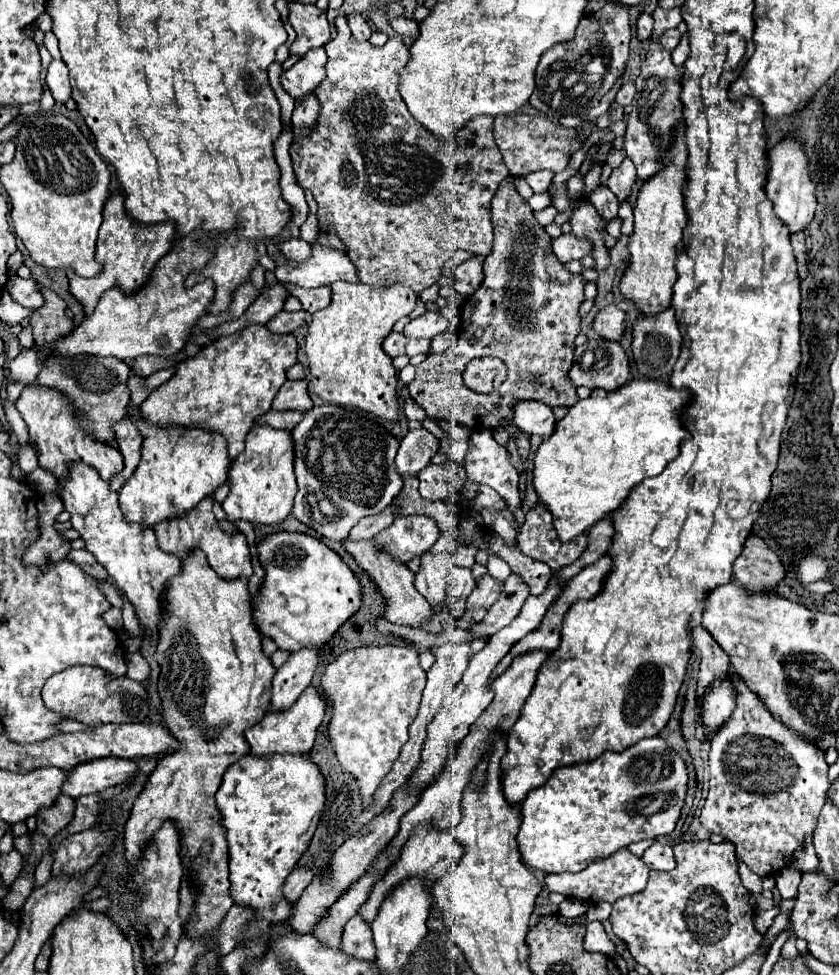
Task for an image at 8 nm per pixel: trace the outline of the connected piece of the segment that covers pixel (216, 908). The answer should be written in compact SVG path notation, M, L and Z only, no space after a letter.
M191 550L181 564L181 572L167 582L163 596L163 618L159 622L159 646L155 652L155 660L161 666L157 690L163 702L163 720L171 734L179 738L181 750L167 754L157 762L155 772L149 776L149 782L137 796L131 818L125 824L125 856L127 862L135 866L161 824L167 820L175 822L181 840L179 854L181 858L187 858L187 866L191 866L191 878L199 882L195 918L191 918L191 926L187 926L185 930L187 936L213 934L219 928L219 922L225 918L227 910L233 906L233 900L229 896L227 840L225 828L221 824L223 818L215 804L215 792L221 786L225 770L241 756L249 754L243 732L255 726L255 722L259 722L267 714L271 680L277 670L261 652L261 634L253 624L251 594L247 590L247 582L247 578L219 578L211 570L205 554L201 550Z

